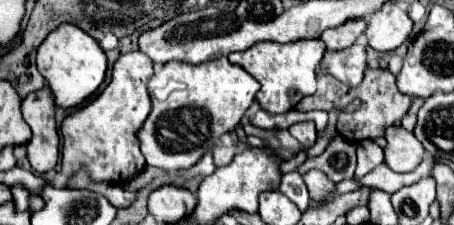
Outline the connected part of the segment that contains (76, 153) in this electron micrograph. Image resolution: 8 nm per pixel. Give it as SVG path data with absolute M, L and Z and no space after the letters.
M141 51L121 55L113 65L111 83L105 91L69 115L61 125L63 135L63 175L71 177L81 165L89 169L95 181L125 183L145 169L145 159L139 151L137 129L151 111L147 81L153 75L153 63Z

